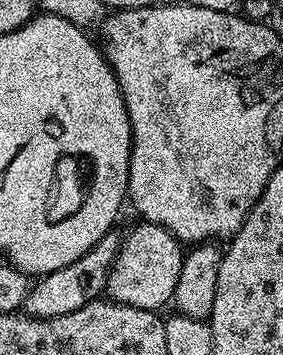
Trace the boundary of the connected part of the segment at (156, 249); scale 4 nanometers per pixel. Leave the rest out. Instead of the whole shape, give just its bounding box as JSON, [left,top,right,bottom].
[105,221,185,312]

